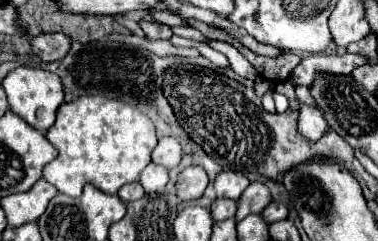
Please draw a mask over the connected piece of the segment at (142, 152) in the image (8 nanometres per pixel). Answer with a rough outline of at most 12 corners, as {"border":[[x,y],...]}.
{"border":[[107,96],[59,106],[43,178],[117,194],[151,162],[155,128]]}

